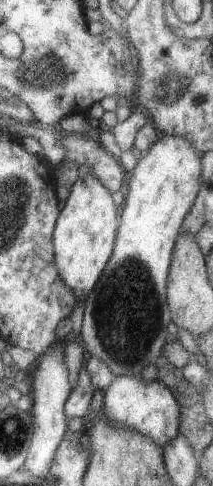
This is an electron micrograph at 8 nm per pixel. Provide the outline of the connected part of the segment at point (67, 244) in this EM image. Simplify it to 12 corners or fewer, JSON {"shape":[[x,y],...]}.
{"shape":[[93,172],[54,228],[58,273],[85,301],[113,254],[120,209]]}

